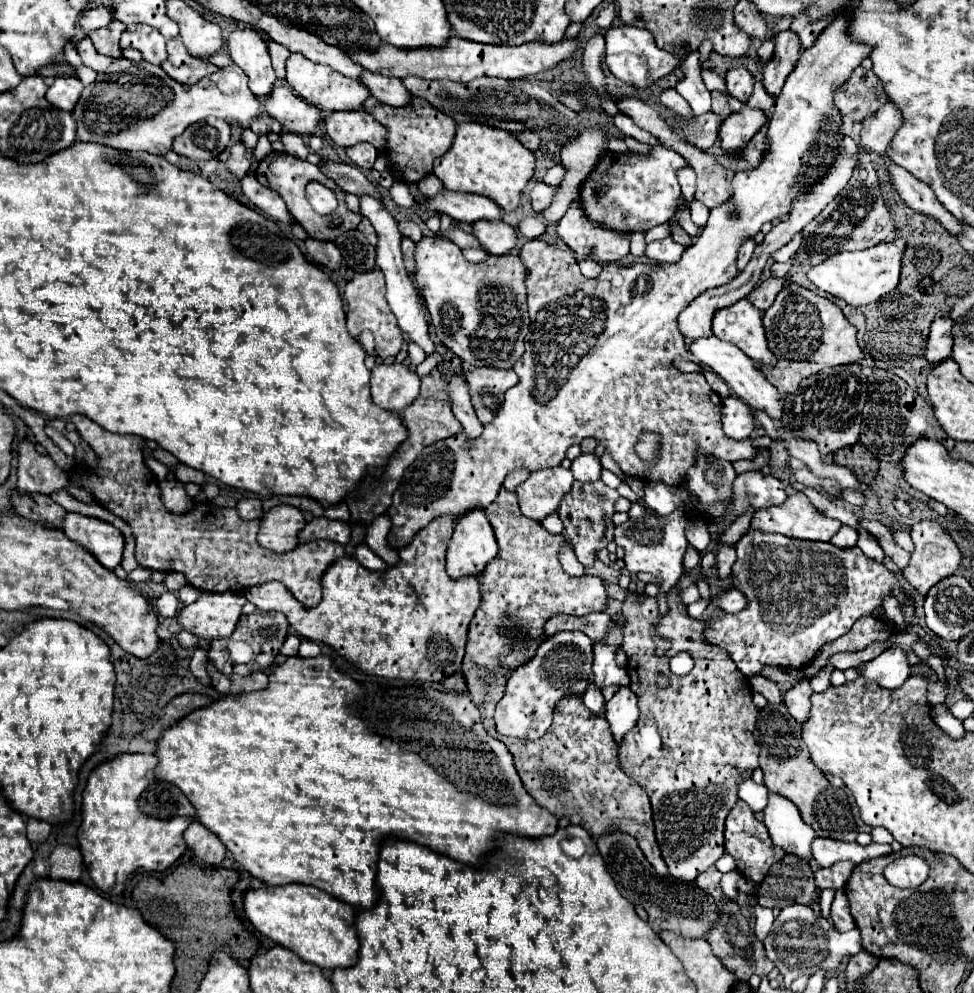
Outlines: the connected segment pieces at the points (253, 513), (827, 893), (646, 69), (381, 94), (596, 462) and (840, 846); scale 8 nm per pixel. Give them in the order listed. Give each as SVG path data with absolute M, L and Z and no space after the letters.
M244 498L244 500L240 500L238 504L236 504L236 510L238 510L238 514L240 514L240 518L242 520L258 520L258 518L262 518L262 500L258 500L258 498Z
M832 888L822 890L822 894L820 894L820 912L824 918L828 918L828 914L830 914L830 904L834 900L834 894L836 894L836 890L832 890Z
M624 24L622 26L612 26L604 34L604 40L606 40L606 58L604 58L604 62L608 64L610 72L618 80L622 80L630 86L636 86L636 88L646 88L646 86L654 84L658 78L668 76L674 70L674 66L680 66L684 62L682 56L660 50L654 42L654 36L650 36L650 32L646 32L642 28L624 26Z
M364 70L360 74L360 82L382 104L402 106L402 104L408 104L410 102L410 94L402 86L402 82L398 78L394 78L394 76L384 76L384 74L376 74L376 72Z
M582 452L576 460L572 460L572 474L578 482L596 482L600 480L600 472L602 472L602 464L600 464L600 456L596 452Z
M814 838L812 842L812 856L818 866L826 868L832 866L838 860L852 860L856 864L888 856L892 852L890 844L868 844L860 846L856 842L840 842L840 840L830 840L830 838Z

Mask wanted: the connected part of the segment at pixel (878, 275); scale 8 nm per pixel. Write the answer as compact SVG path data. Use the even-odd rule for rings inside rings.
M900 240L890 242L890 244L878 244L868 250L854 250L854 252L840 252L824 262L812 266L808 270L808 280L818 286L820 290L842 298L850 306L866 306L882 296L890 294L898 280L900 280L900 260L902 260L904 244Z

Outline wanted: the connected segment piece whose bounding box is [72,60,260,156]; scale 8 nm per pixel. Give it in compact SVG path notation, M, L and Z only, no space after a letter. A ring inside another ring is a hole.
M118 60L104 74L100 74L92 86L84 88L78 104L72 110L72 116L78 124L76 138L102 146L106 146L104 120L118 128L132 128L134 132L144 134L154 128L162 128L164 120L170 118L170 146L166 150L144 150L150 154L164 156L172 148L172 140L180 136L186 126L208 116L218 116L228 122L236 120L242 126L250 126L250 122L260 116L258 108L260 104L246 84L246 74L236 64L230 64L216 74L202 78L194 86L184 86L174 82L160 66L146 64L144 60L134 66L126 66L124 60Z

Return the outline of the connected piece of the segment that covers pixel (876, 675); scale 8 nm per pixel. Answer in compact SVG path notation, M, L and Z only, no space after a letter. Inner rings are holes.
M892 646L870 662L860 664L860 678L874 680L882 688L900 688L914 674L900 646Z

